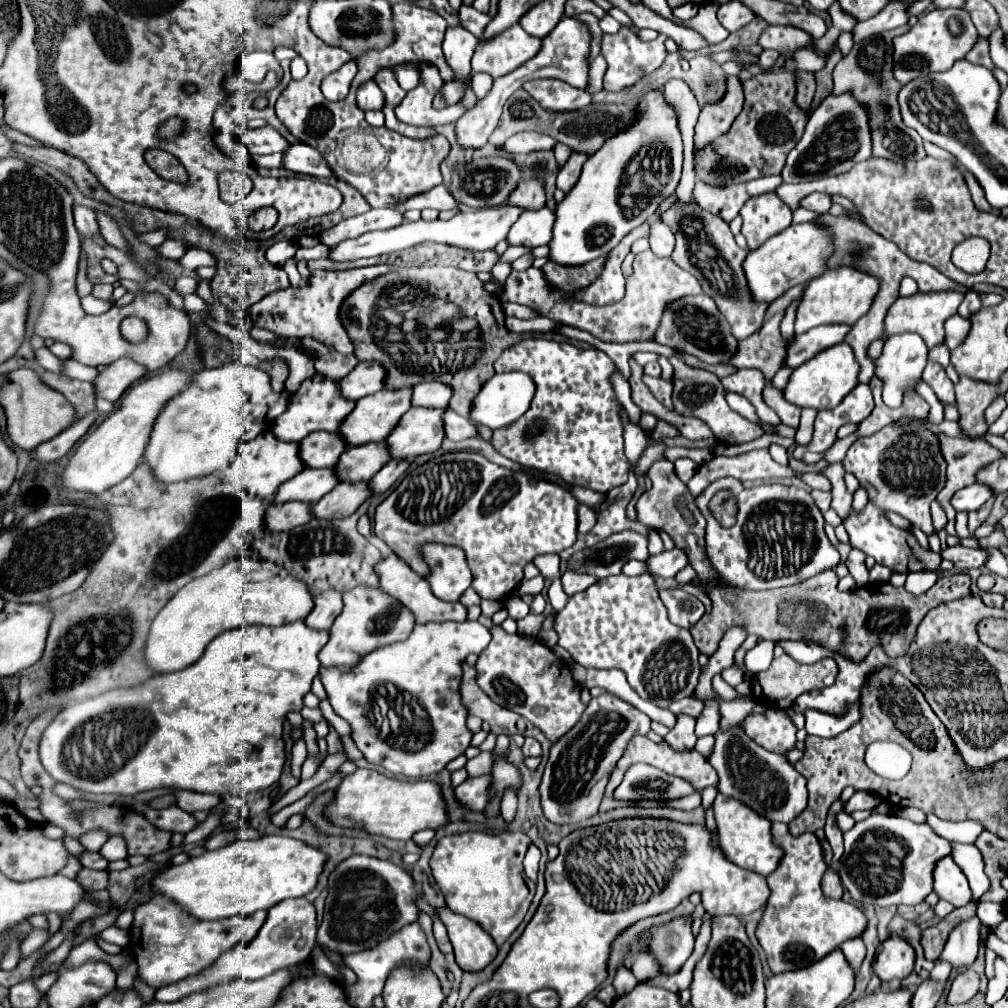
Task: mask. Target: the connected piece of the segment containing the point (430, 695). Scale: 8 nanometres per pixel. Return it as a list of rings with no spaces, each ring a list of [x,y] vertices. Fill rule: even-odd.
[[[444,622],[444,624],[418,624],[412,634],[396,644],[378,648],[362,658],[354,668],[322,668],[320,680],[328,692],[328,700],[334,712],[352,726],[352,740],[362,750],[364,758],[372,764],[380,764],[392,774],[404,774],[408,778],[422,778],[440,772],[450,760],[464,754],[470,746],[472,732],[466,728],[466,708],[461,700],[460,680],[462,660],[468,654],[481,653],[492,640],[488,628],[478,622]],[[396,684],[404,692],[412,692],[428,712],[432,720],[432,740],[424,748],[411,752],[392,747],[380,740],[380,731],[371,725],[368,714],[372,711],[373,688]]]

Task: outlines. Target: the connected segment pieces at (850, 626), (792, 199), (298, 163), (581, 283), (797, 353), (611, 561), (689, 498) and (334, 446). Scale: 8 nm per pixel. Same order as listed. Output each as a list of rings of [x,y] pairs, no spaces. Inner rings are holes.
[[[832,570],[812,576],[796,586],[784,586],[776,590],[732,590],[732,588],[710,588],[712,612],[706,612],[690,630],[694,644],[706,656],[718,650],[718,644],[726,630],[742,626],[748,634],[760,638],[790,638],[790,640],[812,640],[828,650],[844,652],[850,660],[864,660],[868,652],[880,644],[884,634],[916,636],[916,628],[930,608],[942,602],[970,596],[972,578],[968,574],[942,576],[938,582],[920,596],[910,594],[906,588],[894,588],[890,584],[878,584],[858,588],[856,592],[840,592],[836,588],[836,574]],[[792,612],[792,616],[788,616]]]
[[[782,184],[782,186],[776,190],[776,194],[778,194],[792,210],[796,210],[800,198],[806,196],[808,190],[804,190],[804,194],[800,194],[800,188],[796,188],[796,184]]]
[[[298,142],[298,144],[290,144],[284,152],[282,152],[282,160],[284,160],[284,168],[296,174],[308,174],[308,176],[316,176],[316,178],[332,178],[332,172],[326,164],[326,160],[310,146]]]
[[[604,256],[584,266],[572,266],[572,268],[558,266],[554,262],[546,262],[542,266],[542,272],[550,288],[556,288],[560,292],[574,292],[578,288],[586,288],[588,284],[592,284],[592,280],[596,280],[596,276],[600,274],[602,264],[604,264]]]
[[[820,326],[820,328],[812,328],[812,330],[796,336],[796,340],[786,350],[784,366],[798,368],[800,364],[810,360],[824,348],[840,344],[844,340],[844,336],[848,334],[848,330],[850,330],[848,326]]]
[[[624,530],[612,534],[604,542],[598,542],[592,548],[580,550],[580,558],[570,558],[566,570],[576,574],[590,574],[596,578],[606,578],[610,574],[620,574],[622,566],[628,560],[646,560],[648,558],[648,538]]]
[[[656,460],[648,474],[646,474],[652,482],[652,488],[640,496],[638,500],[638,520],[646,526],[654,526],[658,530],[664,530],[670,534],[670,538],[674,540],[674,546],[684,550],[688,556],[690,566],[698,572],[698,578],[702,578],[704,582],[712,584],[712,580],[716,580],[714,572],[710,570],[708,558],[704,556],[704,526],[706,520],[700,514],[700,510],[694,506],[694,496],[688,492],[686,484],[678,480],[676,472],[674,472],[674,464],[668,460]]]
[[[312,432],[300,442],[300,458],[306,468],[332,468],[346,448],[346,442],[336,432]]]

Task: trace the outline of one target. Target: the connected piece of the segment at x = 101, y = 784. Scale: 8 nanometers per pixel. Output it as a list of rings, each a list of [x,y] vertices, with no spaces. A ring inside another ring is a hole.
[[[304,620],[280,626],[280,628],[266,628],[266,626],[242,626],[236,630],[228,630],[220,636],[216,636],[208,648],[204,650],[202,658],[194,662],[192,666],[172,672],[172,674],[160,674],[154,676],[138,686],[132,688],[116,688],[100,694],[98,698],[88,698],[76,704],[66,706],[56,714],[56,718],[48,724],[48,728],[42,732],[40,738],[40,762],[46,768],[46,772],[62,784],[68,784],[80,792],[88,794],[120,794],[120,796],[132,796],[138,792],[154,790],[154,788],[180,788],[180,790],[192,790],[192,792],[208,792],[208,794],[250,794],[270,788],[278,778],[282,776],[284,764],[286,764],[286,752],[284,752],[284,722],[286,714],[300,712],[304,708],[304,696],[310,690],[312,678],[320,670],[318,652],[328,642],[328,632],[316,632],[304,624]]]

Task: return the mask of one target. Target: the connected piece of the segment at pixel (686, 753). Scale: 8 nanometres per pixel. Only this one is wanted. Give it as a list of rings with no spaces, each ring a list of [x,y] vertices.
[[[634,736],[634,738],[628,742],[622,758],[618,760],[616,768],[614,768],[612,774],[610,774],[610,782],[608,782],[608,788],[606,788],[606,796],[608,796],[608,798],[612,796],[614,788],[622,782],[624,772],[626,772],[632,764],[636,764],[636,762],[644,762],[644,764],[650,764],[650,766],[654,766],[654,768],[658,768],[658,770],[664,770],[664,772],[672,774],[672,776],[680,776],[680,778],[688,780],[698,792],[702,792],[702,790],[708,788],[708,786],[716,786],[716,784],[718,784],[718,774],[716,770],[708,764],[708,760],[706,760],[700,752],[696,752],[696,750],[674,750],[666,740],[662,740],[662,742],[652,742],[648,736]]]

